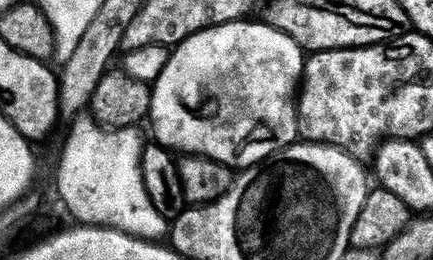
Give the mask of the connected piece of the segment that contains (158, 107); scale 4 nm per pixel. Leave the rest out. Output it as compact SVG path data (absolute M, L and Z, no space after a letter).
M248 21L212 26L175 47L166 68L152 86L150 123L163 149L181 150L184 156L199 156L239 168L259 167L280 151L297 145L300 138L298 91L302 86L306 52L291 36L275 30L267 21Z

